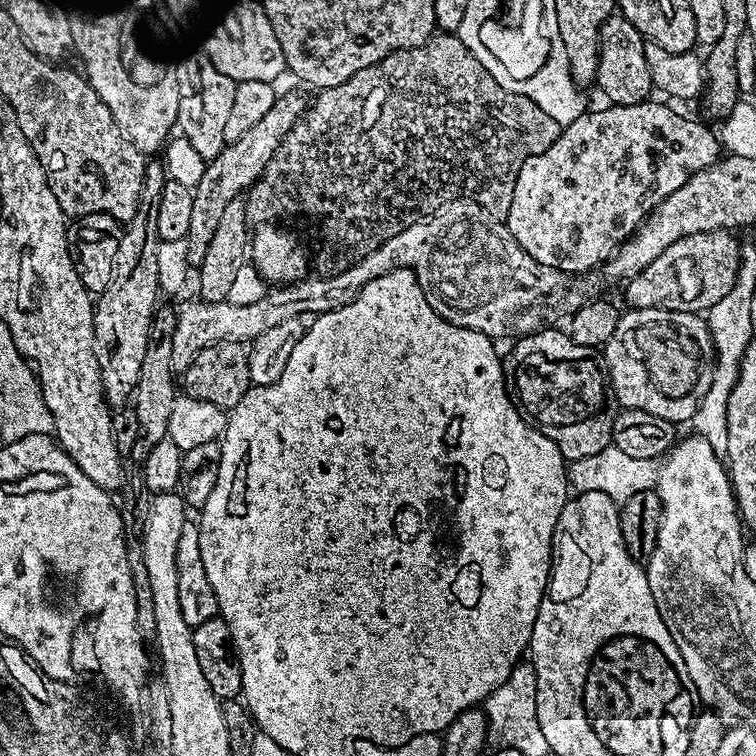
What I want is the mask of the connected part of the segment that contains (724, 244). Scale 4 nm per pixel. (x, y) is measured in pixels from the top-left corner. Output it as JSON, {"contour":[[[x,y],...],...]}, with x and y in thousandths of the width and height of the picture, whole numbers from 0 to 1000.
{"contour":[[[967,306],[925,307],[913,315],[897,315],[886,331],[876,331],[849,362],[829,372],[824,382],[831,396],[829,406],[874,407],[888,413],[935,414],[947,399],[967,386],[978,368],[980,319],[974,319]]]}

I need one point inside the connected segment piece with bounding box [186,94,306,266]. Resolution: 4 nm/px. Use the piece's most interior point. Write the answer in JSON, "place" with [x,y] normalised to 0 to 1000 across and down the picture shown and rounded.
{"place":[316,218]}

